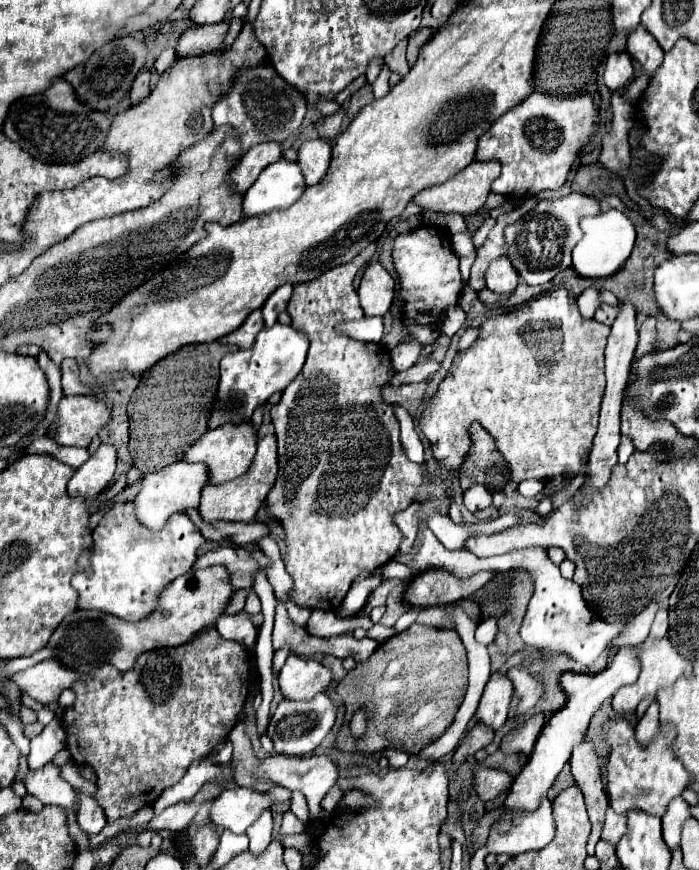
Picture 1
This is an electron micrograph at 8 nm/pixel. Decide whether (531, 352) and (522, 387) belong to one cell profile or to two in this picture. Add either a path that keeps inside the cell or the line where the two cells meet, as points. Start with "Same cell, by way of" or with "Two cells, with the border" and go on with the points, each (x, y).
Same cell, by way of (524, 368)

